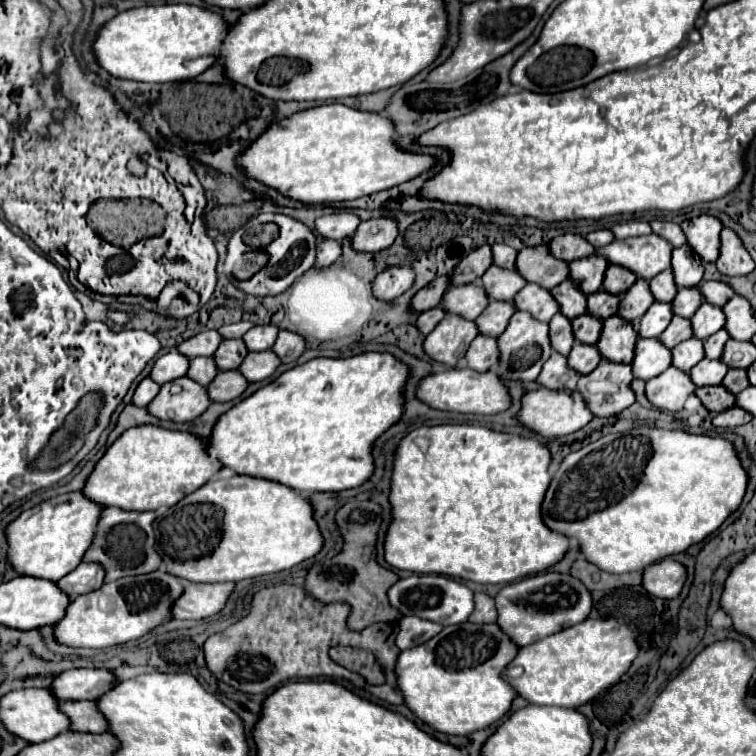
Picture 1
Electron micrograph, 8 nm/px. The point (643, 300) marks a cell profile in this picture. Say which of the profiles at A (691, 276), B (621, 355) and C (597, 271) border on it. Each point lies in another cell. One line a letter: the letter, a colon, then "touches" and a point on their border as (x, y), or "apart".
A: apart
B: touches (626, 320)
C: apart

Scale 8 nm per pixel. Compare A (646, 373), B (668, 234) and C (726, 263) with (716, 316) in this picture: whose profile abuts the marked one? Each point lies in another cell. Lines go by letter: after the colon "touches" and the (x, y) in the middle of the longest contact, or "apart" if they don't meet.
A: apart
B: apart
C: apart

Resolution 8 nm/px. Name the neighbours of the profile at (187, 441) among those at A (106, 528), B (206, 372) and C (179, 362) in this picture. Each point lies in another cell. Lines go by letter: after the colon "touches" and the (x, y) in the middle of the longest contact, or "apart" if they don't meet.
A: touches (130, 510)
B: apart
C: apart

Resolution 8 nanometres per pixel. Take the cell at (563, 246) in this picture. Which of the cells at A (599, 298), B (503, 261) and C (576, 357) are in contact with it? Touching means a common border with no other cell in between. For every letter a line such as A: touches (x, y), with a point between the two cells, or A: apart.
A: apart
B: apart
C: apart

